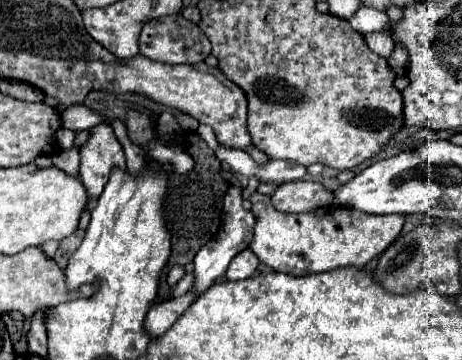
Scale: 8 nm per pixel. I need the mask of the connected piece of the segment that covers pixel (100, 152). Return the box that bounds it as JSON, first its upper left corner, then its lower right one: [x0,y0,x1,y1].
[79,125,125,199]

